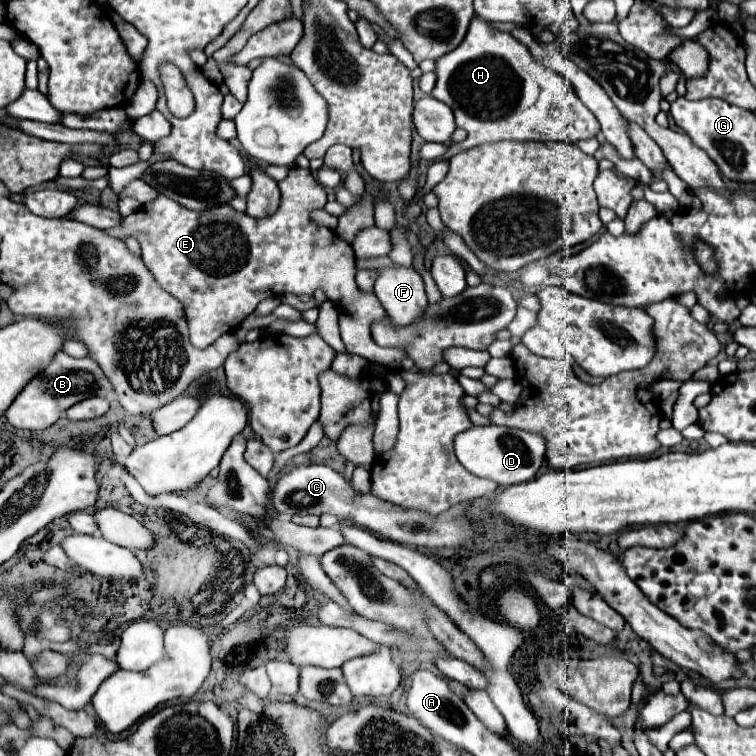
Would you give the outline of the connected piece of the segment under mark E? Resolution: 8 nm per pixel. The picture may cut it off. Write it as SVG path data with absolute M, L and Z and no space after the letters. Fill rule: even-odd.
M292 167L288 177L280 181L278 187L282 193L280 207L264 219L256 219L246 213L234 211L230 205L212 207L212 211L188 211L186 207L180 207L180 203L164 195L158 195L158 199L154 199L152 203L146 203L132 215L124 217L124 225L112 231L126 231L126 237L138 239L142 247L144 265L148 267L148 271L152 271L156 283L160 283L164 291L180 299L180 303L184 305L188 329L190 329L190 341L198 349L212 345L222 333L234 331L256 309L256 305L270 295L294 293L294 295L312 297L316 289L322 289L328 301L340 305L338 324L346 351L356 353L368 359L370 363L384 365L388 369L400 369L400 359L404 357L404 353L400 349L378 347L370 337L372 321L384 319L386 311L374 293L358 289L354 281L356 267L354 267L352 247L346 241L338 239L332 229L328 227L322 229L318 223L312 223L310 213L326 205L324 187L312 177L308 169L302 167Z

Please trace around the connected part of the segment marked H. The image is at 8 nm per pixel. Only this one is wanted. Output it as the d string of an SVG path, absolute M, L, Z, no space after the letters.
M474 17L468 29L468 35L464 41L456 47L456 51L450 51L448 55L442 55L436 61L436 87L432 91L432 97L446 103L456 117L456 125L464 127L468 131L468 139L461 143L454 143L442 157L449 160L457 153L476 147L486 141L566 141L566 143L578 143L584 139L594 139L600 133L600 125L596 123L596 117L584 103L580 103L576 91L568 87L568 81L552 71L546 69L542 63L538 63L526 45L516 41L510 33L494 31L488 27L488 23L480 17Z

